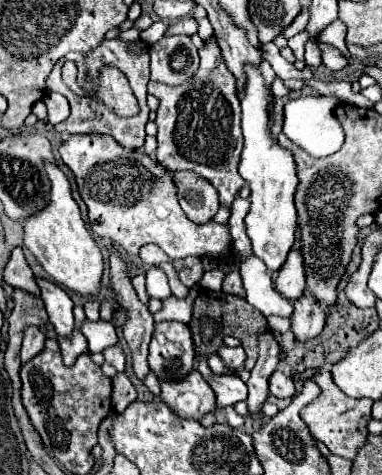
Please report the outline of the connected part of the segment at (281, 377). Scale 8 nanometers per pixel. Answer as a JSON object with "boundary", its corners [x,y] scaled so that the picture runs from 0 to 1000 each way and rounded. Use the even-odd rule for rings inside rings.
{"boundary":[[[723,779],[707,796],[707,829],[723,838],[764,838],[770,834],[770,804],[743,783]]]}

